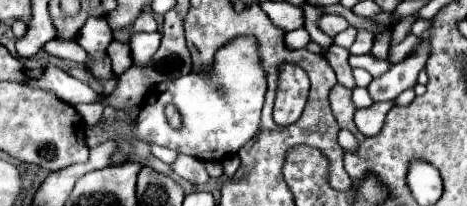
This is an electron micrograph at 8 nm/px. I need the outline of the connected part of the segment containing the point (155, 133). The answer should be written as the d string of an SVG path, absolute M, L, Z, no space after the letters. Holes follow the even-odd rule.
M237 36L217 50L209 70L193 70L187 76L153 86L147 92L137 120L131 122L107 118L97 122L95 126L89 126L87 146L93 148L107 140L143 140L147 144L173 148L181 154L189 154L199 160L223 160L223 156L235 154L257 132L265 90L267 74L261 66L257 40L253 36ZM169 104L173 104L179 110L181 128L169 128L169 122L165 118L165 106Z

